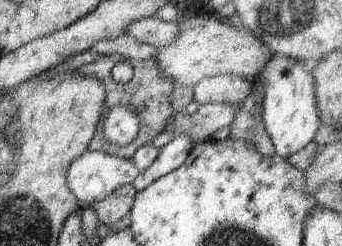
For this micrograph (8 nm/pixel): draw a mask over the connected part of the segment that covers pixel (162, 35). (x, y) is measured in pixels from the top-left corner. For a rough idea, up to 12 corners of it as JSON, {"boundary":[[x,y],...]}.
{"boundary":[[156,16],[131,22],[124,35],[157,49],[172,44],[176,20]]}

